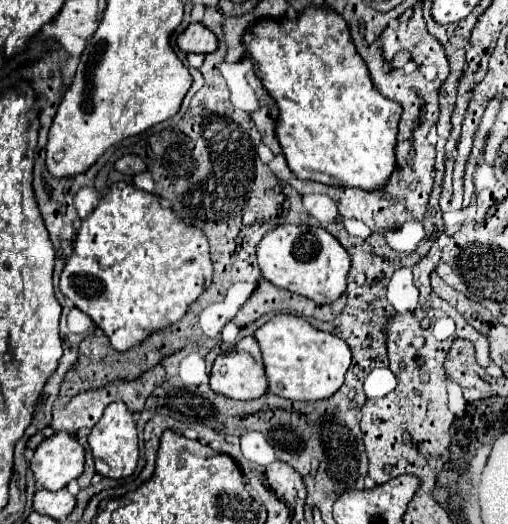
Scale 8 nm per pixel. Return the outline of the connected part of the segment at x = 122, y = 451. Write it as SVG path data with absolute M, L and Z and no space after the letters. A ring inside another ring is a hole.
M113 402L105 408L99 422L89 434L89 448L95 460L95 470L107 478L127 478L133 474L139 460L139 438L133 412L123 402Z

